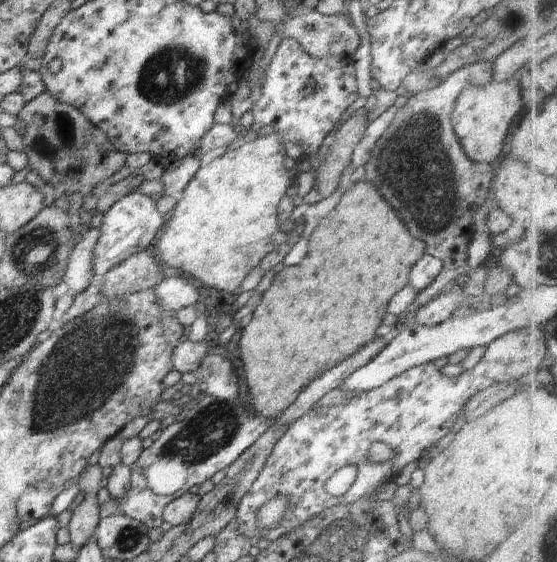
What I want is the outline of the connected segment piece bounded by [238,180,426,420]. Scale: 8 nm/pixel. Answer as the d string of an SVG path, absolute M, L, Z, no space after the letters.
M370 182L351 184L334 210L312 232L306 258L298 266L283 267L274 275L250 324L241 334L238 343L241 365L244 362L243 374L253 410L269 420L277 419L310 382L372 342L390 299L409 284L410 270L422 258L425 248L426 244L406 230L394 208Z

